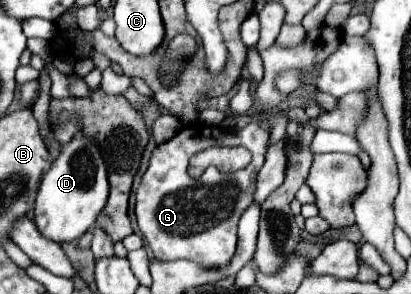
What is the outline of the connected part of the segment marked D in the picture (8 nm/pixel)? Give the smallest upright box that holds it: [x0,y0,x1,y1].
[34,133,108,243]

